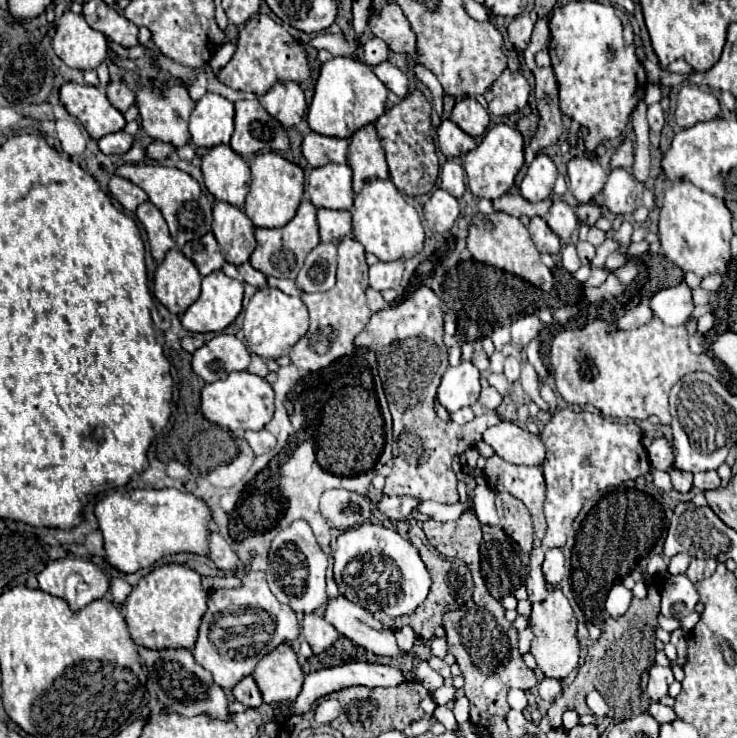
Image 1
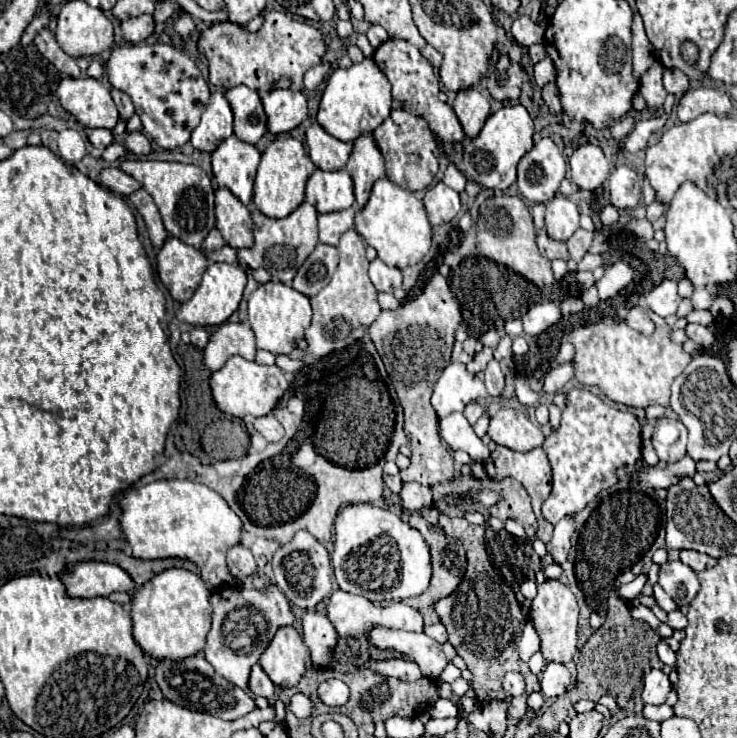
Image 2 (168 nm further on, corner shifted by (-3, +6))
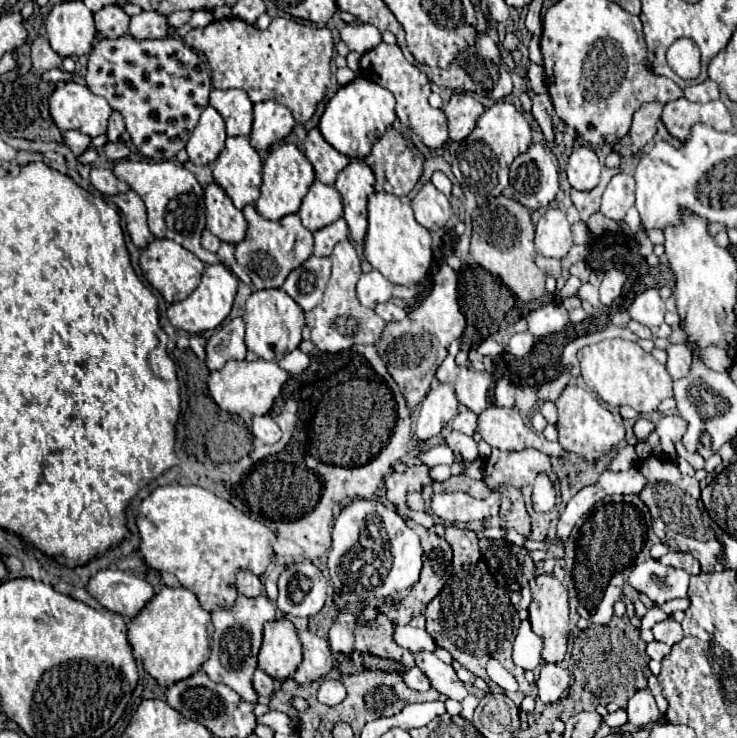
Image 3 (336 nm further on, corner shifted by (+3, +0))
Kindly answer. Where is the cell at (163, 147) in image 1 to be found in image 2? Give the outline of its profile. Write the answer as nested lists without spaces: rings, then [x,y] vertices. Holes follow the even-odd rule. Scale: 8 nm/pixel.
[[[130,132],[126,136],[126,140],[124,140],[124,146],[126,146],[128,152],[138,154],[138,156],[152,152],[152,144],[150,144],[150,140],[142,132]]]

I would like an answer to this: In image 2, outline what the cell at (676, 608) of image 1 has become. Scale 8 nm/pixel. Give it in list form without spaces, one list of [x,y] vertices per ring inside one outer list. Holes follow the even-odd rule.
[[[680,560],[660,564],[658,584],[678,606],[688,606],[690,600],[700,590],[696,572],[690,566],[682,564]]]

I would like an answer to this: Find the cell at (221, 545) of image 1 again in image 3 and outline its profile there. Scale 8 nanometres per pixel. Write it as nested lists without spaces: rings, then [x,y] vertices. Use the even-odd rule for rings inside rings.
[[[242,568],[238,574],[236,574],[236,586],[238,586],[238,592],[248,596],[248,598],[256,598],[260,596],[260,580],[256,574],[248,572],[246,568]]]

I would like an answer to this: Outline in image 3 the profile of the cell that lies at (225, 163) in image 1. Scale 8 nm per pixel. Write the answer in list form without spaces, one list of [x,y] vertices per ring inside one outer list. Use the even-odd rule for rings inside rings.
[[[246,136],[226,138],[224,150],[212,164],[212,176],[238,210],[260,196],[262,160]]]

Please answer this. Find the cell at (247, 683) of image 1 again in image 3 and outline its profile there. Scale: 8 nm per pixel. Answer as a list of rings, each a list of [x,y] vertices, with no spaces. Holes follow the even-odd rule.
[[[260,668],[254,672],[252,684],[254,684],[254,690],[258,696],[272,696],[272,692],[274,692],[274,680]]]

